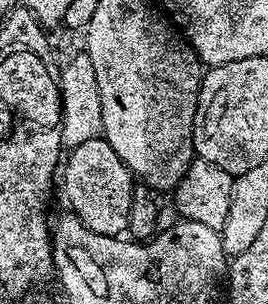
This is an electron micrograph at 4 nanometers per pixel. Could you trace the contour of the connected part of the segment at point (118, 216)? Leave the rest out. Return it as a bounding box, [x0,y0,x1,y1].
[61,138,136,236]

